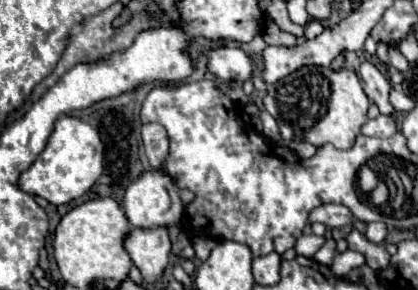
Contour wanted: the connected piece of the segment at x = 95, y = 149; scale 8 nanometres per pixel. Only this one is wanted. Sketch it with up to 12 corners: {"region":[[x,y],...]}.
{"region":[[63,115],[19,187],[53,205],[103,173],[97,129]]}

